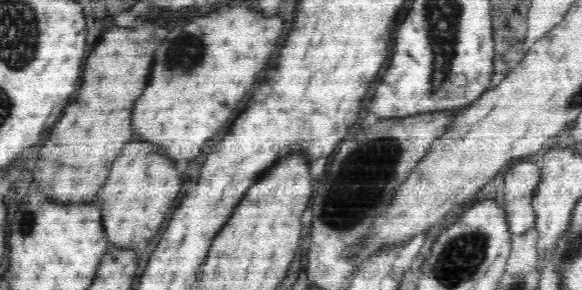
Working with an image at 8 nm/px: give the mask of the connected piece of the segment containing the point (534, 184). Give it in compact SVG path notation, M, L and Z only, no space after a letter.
M531 162L514 164L504 174L504 204L506 225L510 235L524 235L534 227L532 201L540 182L540 166Z

